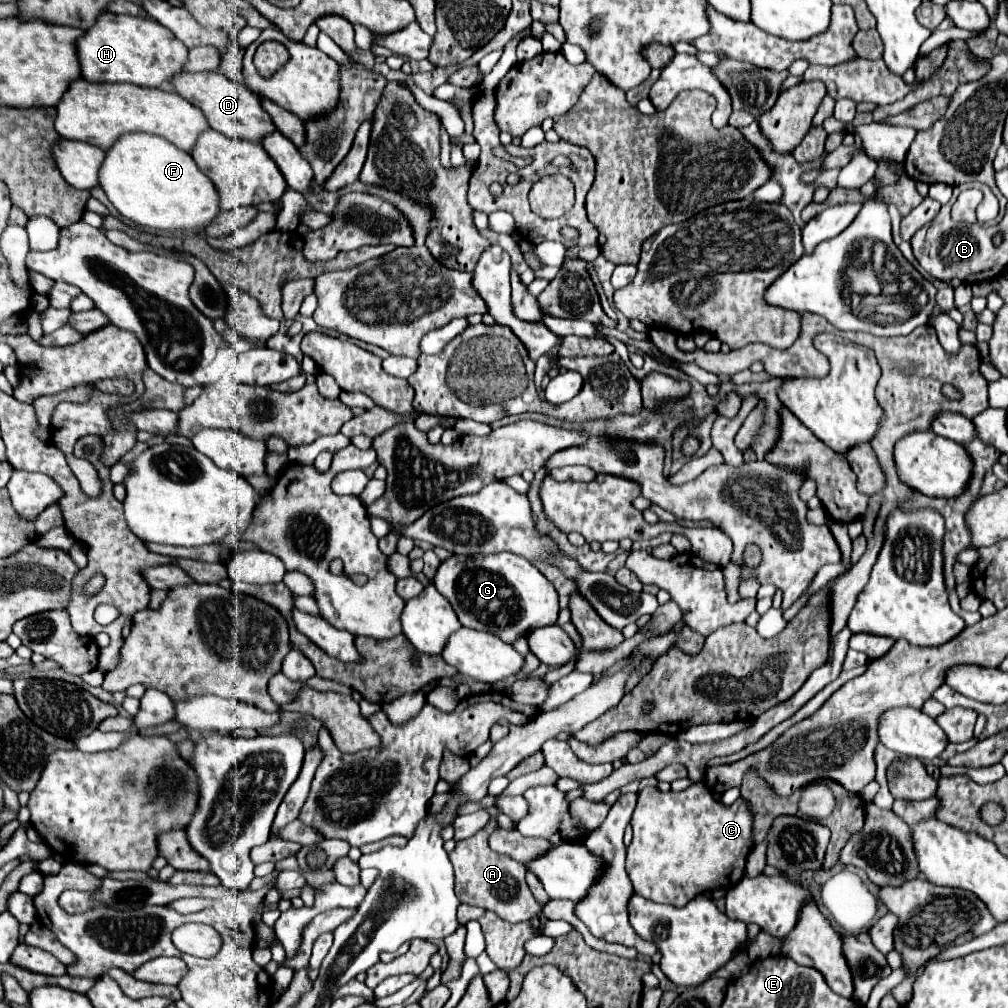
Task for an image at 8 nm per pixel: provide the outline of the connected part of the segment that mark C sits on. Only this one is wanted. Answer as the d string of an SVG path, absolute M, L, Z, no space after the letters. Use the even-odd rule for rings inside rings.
M702 782L688 786L682 792L660 792L656 786L648 786L638 792L638 804L632 816L634 838L628 846L626 856L626 872L632 880L634 892L644 896L646 900L686 906L694 896L704 894L714 888L734 886L744 876L744 866L748 852L752 848L752 812L748 804L738 798L736 806L720 806L718 800L708 794L708 788Z

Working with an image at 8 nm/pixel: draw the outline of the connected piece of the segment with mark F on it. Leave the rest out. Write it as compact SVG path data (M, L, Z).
M128 132L122 134L104 154L104 162L98 170L98 186L124 218L156 230L202 230L218 216L220 208L212 180L200 172L188 152L172 146L166 138L148 132Z

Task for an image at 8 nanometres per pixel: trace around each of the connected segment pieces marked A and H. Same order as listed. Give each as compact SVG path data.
M490 820L480 832L458 842L454 852L450 852L450 862L456 872L456 894L462 902L492 910L502 920L526 922L534 918L542 908L536 906L536 900L532 898L532 892L524 882L524 874L526 874L524 864L518 864L516 860L490 850L488 836L492 834L494 828L496 828L496 822Z
M102 12L94 26L76 40L82 78L88 82L130 82L148 88L166 88L170 78L184 70L188 48L168 34L156 20Z

